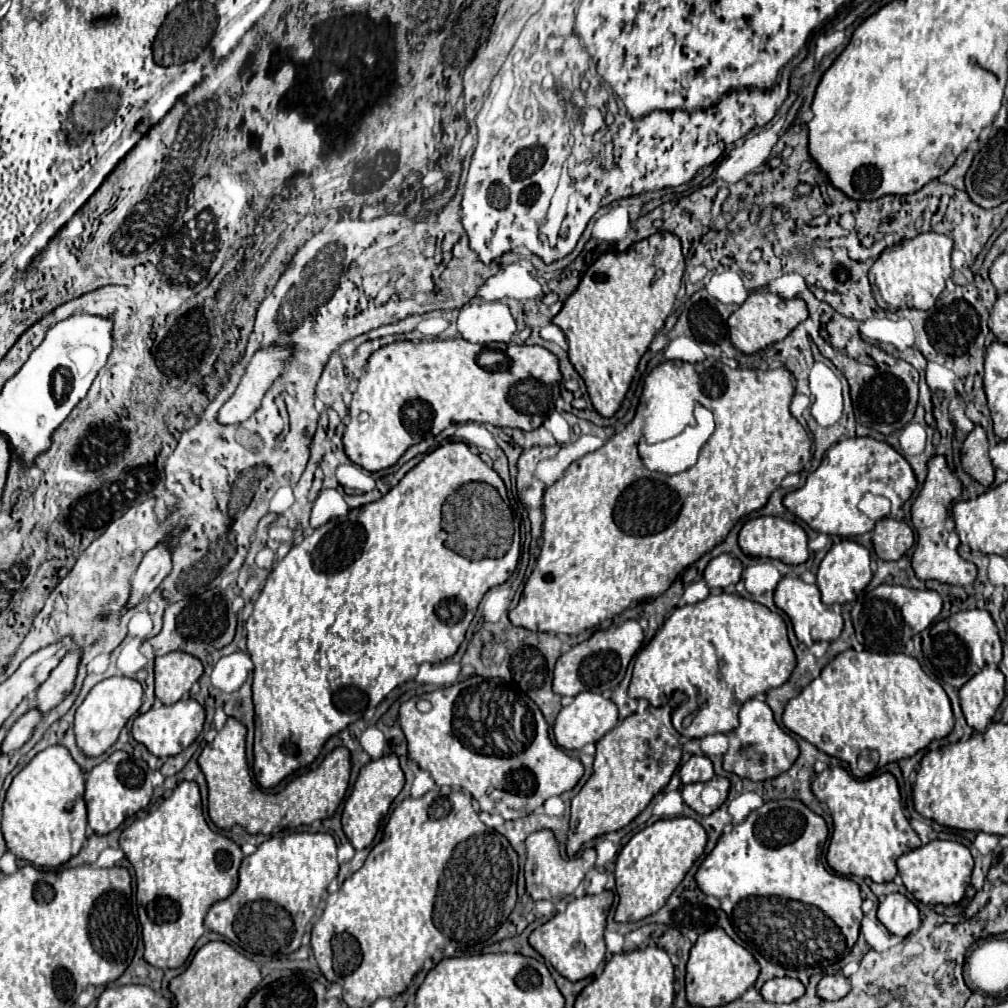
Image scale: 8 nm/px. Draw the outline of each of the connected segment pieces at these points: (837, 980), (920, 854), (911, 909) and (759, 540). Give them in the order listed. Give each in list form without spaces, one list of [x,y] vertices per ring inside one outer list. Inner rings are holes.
[[[824,976],[818,982],[818,996],[822,1000],[840,1000],[850,992],[850,982],[844,976]]]
[[[932,840],[916,850],[902,854],[898,860],[898,872],[904,880],[908,892],[922,904],[956,904],[962,900],[966,886],[970,884],[970,874],[974,870],[974,860],[970,850],[960,842]]]
[[[888,894],[878,906],[878,920],[894,934],[906,938],[920,926],[920,910],[904,894]]]
[[[760,516],[748,520],[738,536],[738,544],[744,554],[754,558],[776,558],[786,564],[804,564],[810,556],[808,552],[808,536],[804,528],[796,522],[788,522],[776,516]]]

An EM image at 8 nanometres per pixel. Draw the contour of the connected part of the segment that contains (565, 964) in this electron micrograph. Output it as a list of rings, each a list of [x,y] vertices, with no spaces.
[[[604,890],[596,896],[582,896],[574,898],[568,908],[560,914],[556,914],[552,920],[542,924],[530,934],[530,946],[548,960],[564,978],[578,982],[582,978],[594,976],[598,966],[604,962],[606,956],[606,944],[604,944],[604,928],[606,928],[606,916],[614,902],[614,894],[610,890]]]

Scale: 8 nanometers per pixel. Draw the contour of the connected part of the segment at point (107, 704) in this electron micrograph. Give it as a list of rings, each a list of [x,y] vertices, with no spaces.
[[[112,676],[112,678],[98,682],[76,710],[74,732],[76,732],[78,748],[86,756],[104,754],[118,740],[120,730],[126,726],[126,722],[140,710],[142,696],[144,696],[142,684],[128,676]]]

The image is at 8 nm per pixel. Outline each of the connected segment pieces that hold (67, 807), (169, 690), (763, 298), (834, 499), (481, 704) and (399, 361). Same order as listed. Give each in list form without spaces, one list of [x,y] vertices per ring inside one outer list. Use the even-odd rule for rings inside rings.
[[[54,744],[38,752],[12,780],[4,808],[2,834],[10,852],[38,868],[58,868],[76,856],[86,840],[84,772],[66,746]]]
[[[180,650],[156,658],[156,698],[162,704],[178,702],[192,690],[202,672],[202,662],[196,656]]]
[[[754,290],[746,298],[746,302],[728,318],[730,338],[738,350],[742,350],[744,354],[754,354],[774,342],[784,340],[806,318],[808,318],[808,308],[806,308],[804,300],[800,300],[800,298],[786,300],[768,290]]]
[[[854,436],[836,442],[828,448],[822,464],[812,472],[806,484],[784,496],[784,506],[804,520],[812,530],[828,536],[860,536],[874,530],[874,520],[860,512],[858,504],[866,494],[888,498],[892,516],[916,490],[916,474],[908,460],[890,444],[878,442],[868,436]]]
[[[472,676],[464,682],[424,694],[422,698],[432,702],[430,712],[420,712],[416,708],[418,698],[410,698],[400,706],[400,726],[408,740],[410,758],[416,760],[422,770],[428,770],[438,786],[460,786],[474,796],[482,812],[498,814],[500,810],[510,808],[530,814],[548,798],[572,790],[584,774],[580,760],[572,760],[552,744],[540,708],[518,688],[502,682],[502,678]]]
[[[432,338],[422,340],[420,344],[394,342],[376,350],[368,360],[368,374],[360,378],[358,388],[352,394],[350,422],[344,432],[346,456],[364,470],[378,472],[394,466],[410,446],[422,442],[428,436],[440,434],[454,422],[490,422],[494,426],[520,430],[536,430],[542,426],[560,398],[562,374],[558,368],[558,358],[542,346],[496,346],[498,350],[488,344],[472,344],[464,338]],[[362,412],[368,414],[368,420],[364,422],[358,420]]]

